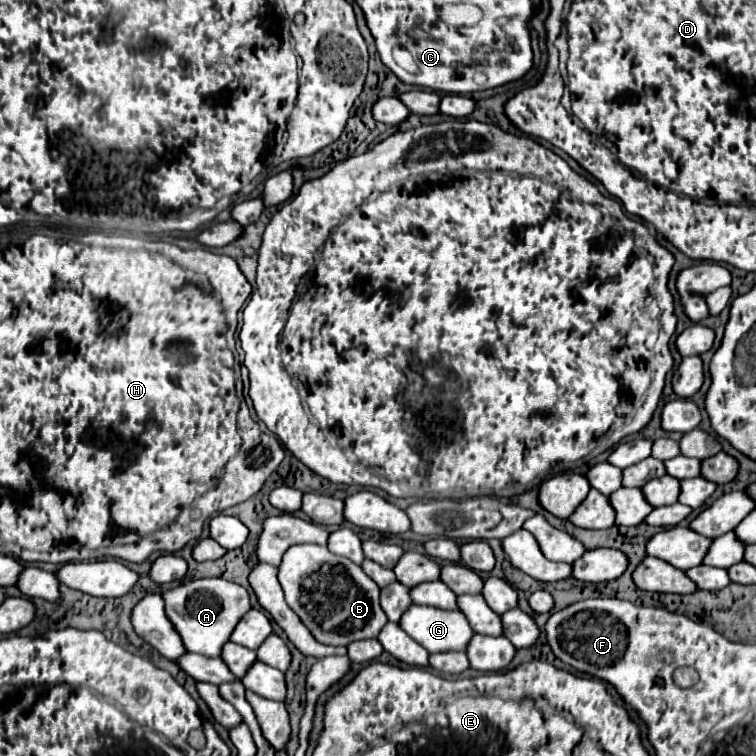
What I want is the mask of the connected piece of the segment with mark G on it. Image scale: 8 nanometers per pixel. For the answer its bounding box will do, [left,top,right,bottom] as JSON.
[400,604,474,654]

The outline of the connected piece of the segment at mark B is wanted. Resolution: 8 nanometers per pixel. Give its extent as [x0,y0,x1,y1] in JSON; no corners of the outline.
[278,546,388,646]

